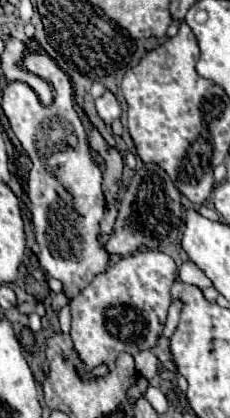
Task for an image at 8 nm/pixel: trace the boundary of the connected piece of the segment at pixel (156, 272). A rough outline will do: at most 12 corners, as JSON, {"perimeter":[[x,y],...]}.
{"perimeter":[[122,256],[70,300],[84,376],[154,348],[178,268]]}

